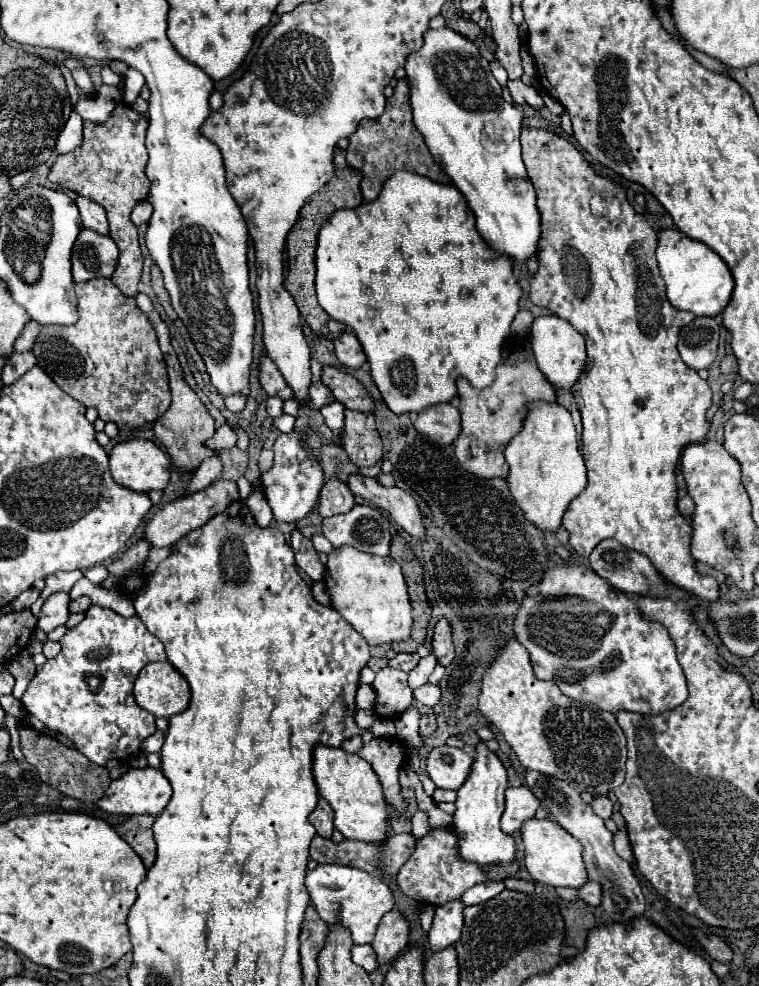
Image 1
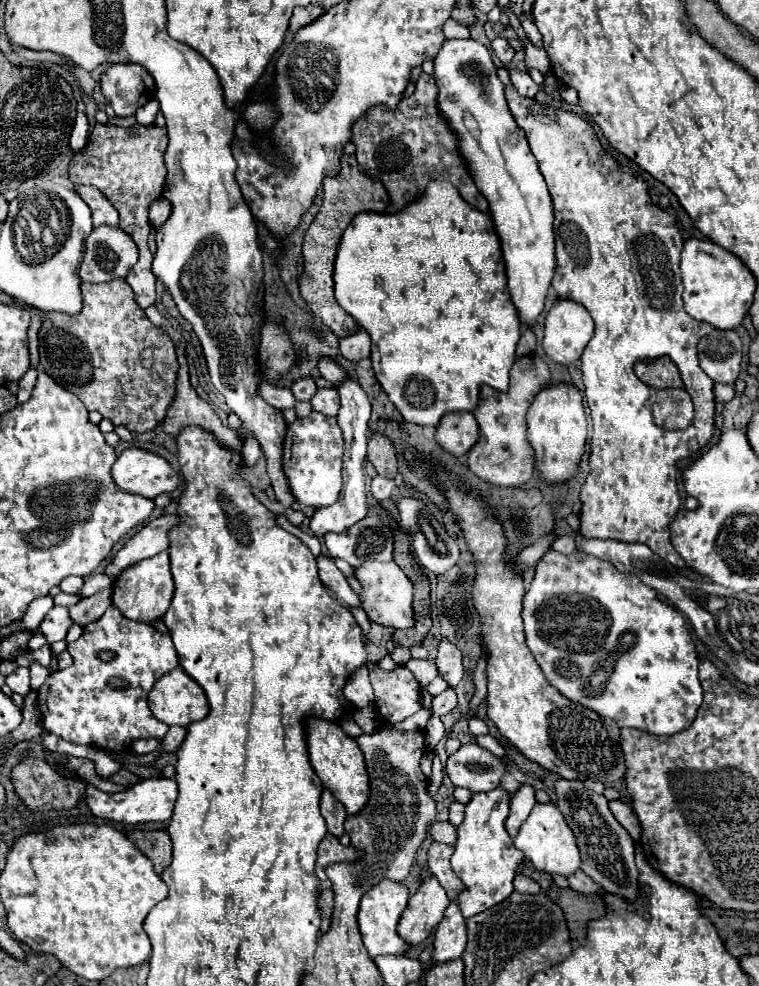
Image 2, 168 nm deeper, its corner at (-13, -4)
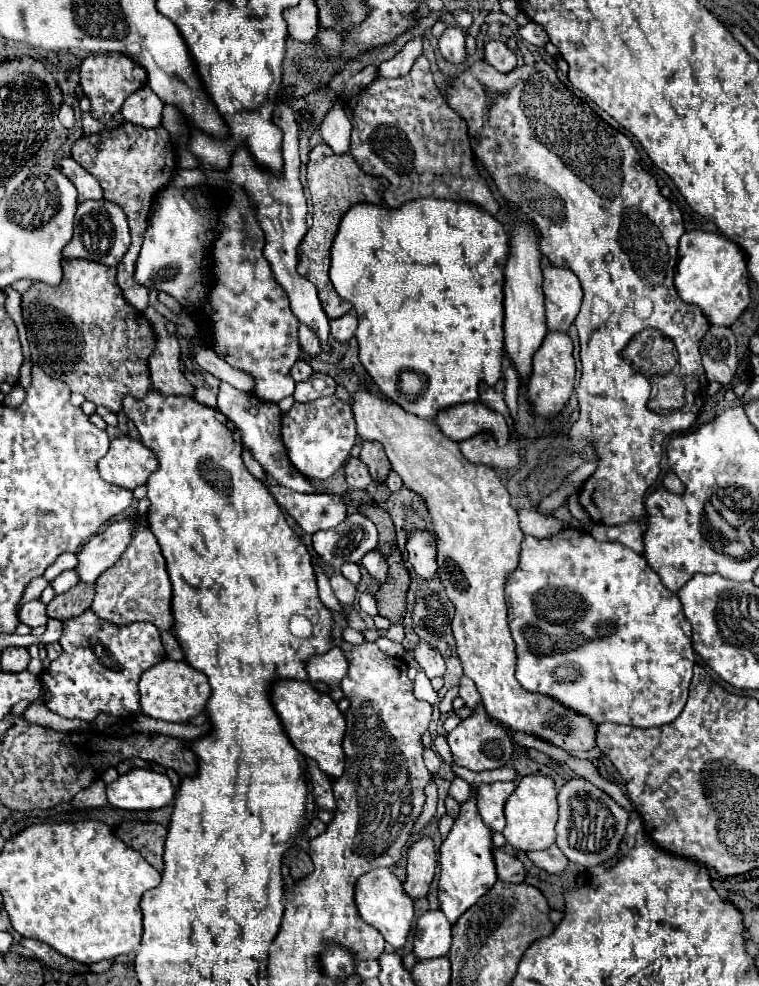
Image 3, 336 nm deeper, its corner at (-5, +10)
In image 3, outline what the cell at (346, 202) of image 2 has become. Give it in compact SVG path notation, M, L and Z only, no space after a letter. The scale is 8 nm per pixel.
M319 144L309 152L309 164L307 164L307 184L311 190L311 200L313 200L313 224L307 230L307 234L301 240L299 246L299 264L297 272L311 280L319 292L319 300L323 304L323 310L329 314L331 320L345 316L351 310L351 304L341 300L333 284L329 280L329 248L333 244L333 236L337 234L339 222L343 214L357 202L371 202L379 204L383 198L383 192L387 190L389 182L385 178L373 178L359 170L351 154L333 154L333 150L327 144Z

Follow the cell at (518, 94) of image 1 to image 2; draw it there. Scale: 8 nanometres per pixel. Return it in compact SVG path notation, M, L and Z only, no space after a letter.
M509 68L509 76L511 76L511 84L515 86L515 90L517 90L521 96L535 96L535 94L539 92L539 86L531 80L531 76L529 76L527 72Z

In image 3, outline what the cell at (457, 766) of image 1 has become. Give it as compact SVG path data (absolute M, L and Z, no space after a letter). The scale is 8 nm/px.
M479 706L473 712L473 716L463 720L453 732L449 732L447 742L449 742L449 748L451 748L453 764L469 768L473 772L495 770L495 768L505 766L509 762L511 750L513 750L513 744L505 734L505 726L501 726L499 722L491 722L491 718L487 718L487 712L483 710L483 706Z

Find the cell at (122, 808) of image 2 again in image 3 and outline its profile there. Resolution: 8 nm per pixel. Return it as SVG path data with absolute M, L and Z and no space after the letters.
M129 770L107 784L107 800L121 810L157 810L173 802L171 780L155 770Z

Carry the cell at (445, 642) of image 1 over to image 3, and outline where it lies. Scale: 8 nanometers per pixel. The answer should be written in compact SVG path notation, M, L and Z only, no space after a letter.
M421 640L413 654L415 654L417 664L425 670L427 678L435 678L435 676L443 676L445 674L445 658L439 654L439 650L429 646L427 642Z

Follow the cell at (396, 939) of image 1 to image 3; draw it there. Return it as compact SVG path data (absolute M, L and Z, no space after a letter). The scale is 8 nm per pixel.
M421 838L409 848L407 878L403 882L403 890L411 900L429 896L429 886L435 876L435 866L437 866L437 854L431 838Z

